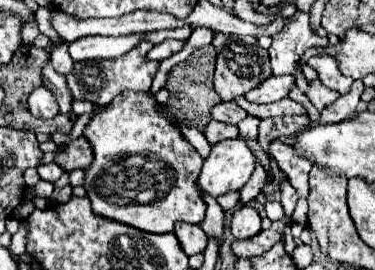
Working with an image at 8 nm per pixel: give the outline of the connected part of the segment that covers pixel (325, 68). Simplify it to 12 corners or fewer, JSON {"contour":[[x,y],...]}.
{"contour":[[309,58],[323,86],[339,94],[351,90],[353,80],[339,74],[335,58]]}

